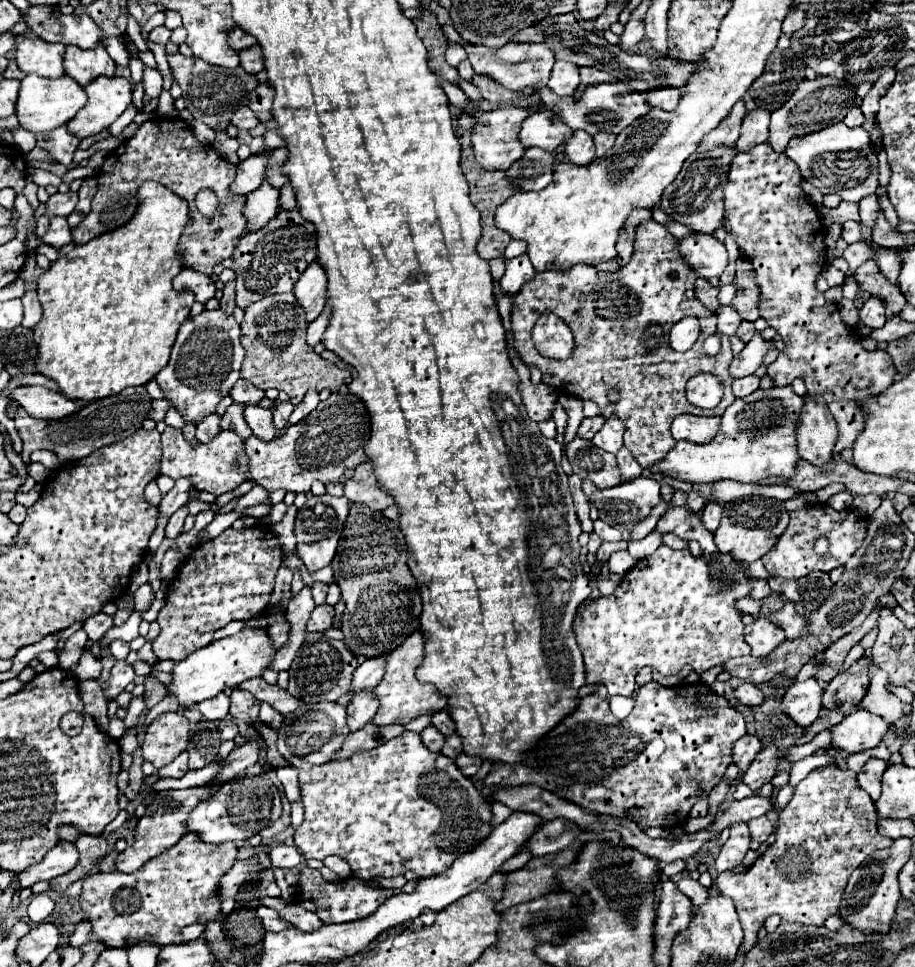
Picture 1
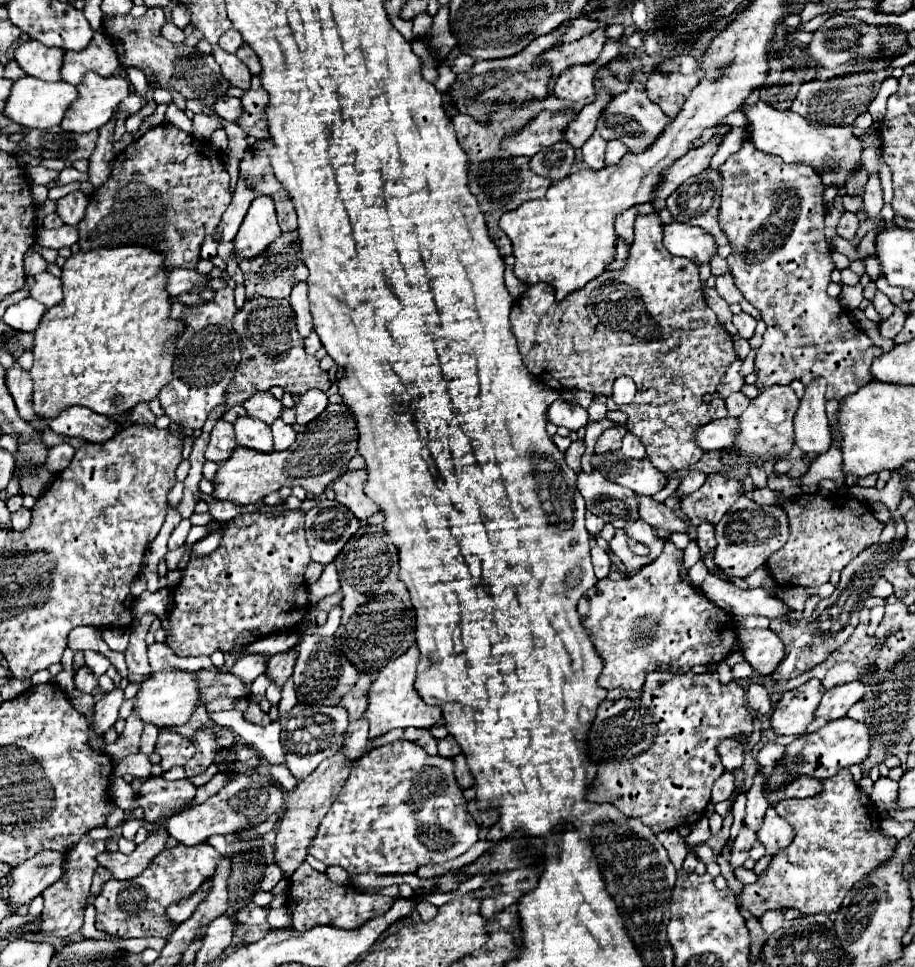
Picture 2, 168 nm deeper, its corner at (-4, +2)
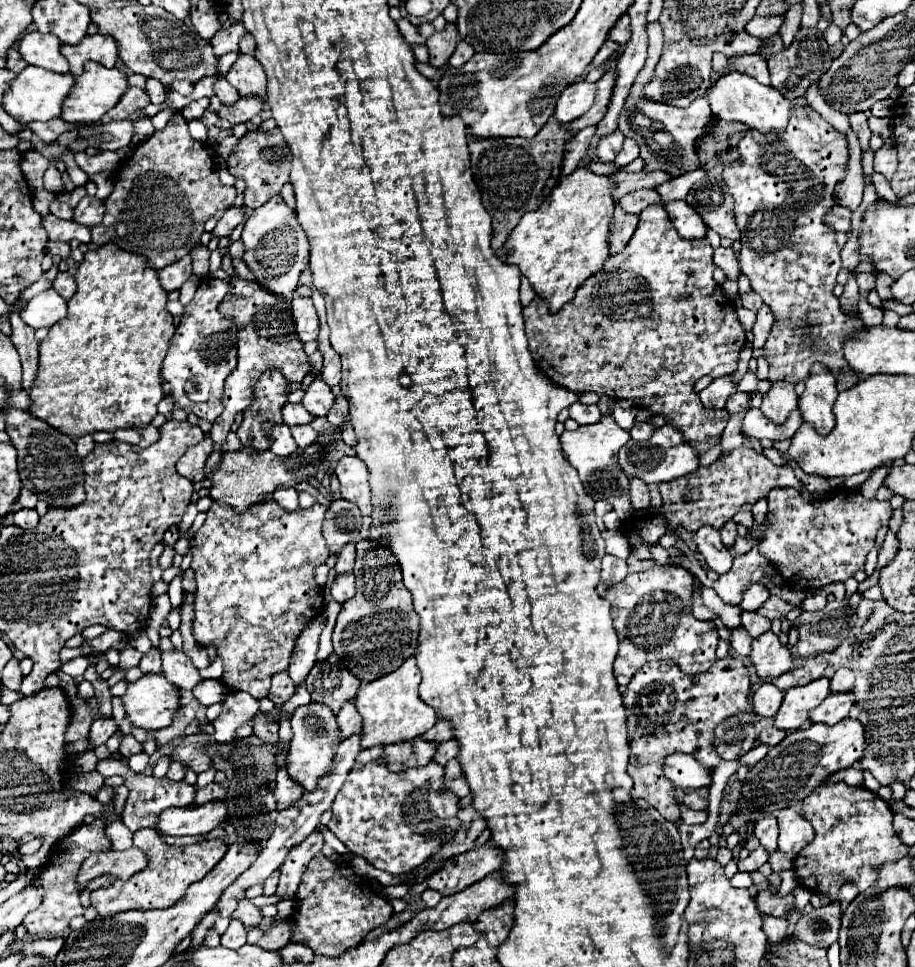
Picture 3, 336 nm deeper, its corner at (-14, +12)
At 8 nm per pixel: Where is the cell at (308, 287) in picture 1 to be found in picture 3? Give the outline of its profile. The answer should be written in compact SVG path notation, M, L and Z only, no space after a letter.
M294 298L290 302L292 308L292 318L294 318L294 328L298 338L302 342L310 342L318 338L318 314L314 310L314 304L310 298Z

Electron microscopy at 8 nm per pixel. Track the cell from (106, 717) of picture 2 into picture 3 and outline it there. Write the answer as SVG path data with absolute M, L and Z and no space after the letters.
M98 718L98 720L94 720L94 724L90 728L90 734L88 734L88 748L94 750L94 748L102 746L116 730L118 728L116 728L114 718Z

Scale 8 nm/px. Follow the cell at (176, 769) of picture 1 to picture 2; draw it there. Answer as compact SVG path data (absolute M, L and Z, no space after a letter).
M150 776L138 792L138 806L144 810L144 820L154 824L162 816L168 816L184 804L190 804L194 794L196 786L188 778L168 782L154 780L154 776Z

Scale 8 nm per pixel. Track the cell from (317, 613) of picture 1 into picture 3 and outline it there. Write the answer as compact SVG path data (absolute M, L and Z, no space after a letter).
M338 574L332 584L332 594L340 604L350 600L354 596L354 574Z

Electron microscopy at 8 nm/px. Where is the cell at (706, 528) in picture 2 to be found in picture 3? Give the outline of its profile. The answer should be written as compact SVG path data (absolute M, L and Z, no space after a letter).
M702 526L694 534L694 542L698 546L698 552L704 556L706 564L714 572L726 574L730 570L730 566L732 566L732 552L722 546L718 530L714 530L712 526Z

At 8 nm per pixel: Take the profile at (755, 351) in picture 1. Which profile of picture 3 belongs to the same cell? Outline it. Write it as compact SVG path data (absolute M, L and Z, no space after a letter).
M722 376L700 392L700 402L704 408L724 408L732 392L736 392L736 382L732 382L732 376Z

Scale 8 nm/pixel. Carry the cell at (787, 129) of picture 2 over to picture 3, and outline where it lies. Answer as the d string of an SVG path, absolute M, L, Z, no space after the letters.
M730 70L726 74L722 74L708 92L708 102L710 102L710 110L714 116L722 118L722 120L730 120L730 122L742 122L748 128L756 128L758 132L766 134L766 132L782 132L788 124L790 118L790 108L796 104L802 104L806 100L796 98L796 100L788 100L784 98L776 88L772 86L764 86L760 84L756 78L740 74L736 70Z

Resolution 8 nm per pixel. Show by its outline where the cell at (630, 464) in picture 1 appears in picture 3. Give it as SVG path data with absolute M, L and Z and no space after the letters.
M636 422L630 432L632 440L636 440L636 442L646 442L646 440L650 440L652 434L654 434L654 428L648 422Z

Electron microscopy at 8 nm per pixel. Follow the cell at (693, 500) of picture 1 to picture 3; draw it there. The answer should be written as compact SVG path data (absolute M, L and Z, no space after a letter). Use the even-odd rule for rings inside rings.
M738 446L726 454L722 454L714 464L710 464L708 468L698 468L696 472L688 474L686 478L676 478L674 482L666 482L660 486L660 494L662 494L662 508L660 508L660 516L654 514L654 512L634 512L632 516L628 516L626 520L626 538L630 542L630 552L632 556L636 556L638 560L650 560L652 554L650 554L650 548L658 544L658 540L666 534L666 528L670 526L672 530L678 530L678 528L684 528L688 532L696 532L698 528L702 526L714 526L716 530L720 530L728 518L732 518L736 512L740 510L752 510L752 506L760 500L760 498L766 498L768 492L772 488L794 488L798 492L802 492L802 480L796 478L794 470L790 466L776 466L772 464L766 456L758 454L754 448L750 446ZM732 458L740 458L740 464L736 464ZM674 516L676 516L676 522L674 524ZM646 522L646 524L642 524ZM640 540L640 542L638 542Z

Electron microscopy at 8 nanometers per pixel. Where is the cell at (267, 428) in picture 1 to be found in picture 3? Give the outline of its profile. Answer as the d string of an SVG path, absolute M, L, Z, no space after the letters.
M292 426L292 436L300 448L308 448L318 442L320 434L314 432L312 426Z

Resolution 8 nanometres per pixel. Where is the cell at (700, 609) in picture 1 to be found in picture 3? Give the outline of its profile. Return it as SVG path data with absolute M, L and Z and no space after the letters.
M652 566L646 572L628 574L628 578L614 586L598 586L598 594L610 602L616 634L620 638L620 650L614 662L614 674L620 684L630 684L632 676L650 660L674 660L684 674L706 672L716 660L718 632L710 628L710 622L700 622L692 616L692 574L680 566Z

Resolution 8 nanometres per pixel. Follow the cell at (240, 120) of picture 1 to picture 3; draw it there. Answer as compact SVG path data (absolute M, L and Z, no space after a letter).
M218 78L218 80L216 80L216 84L214 84L214 94L216 94L218 100L220 100L222 104L226 104L226 106L234 104L234 102L240 98L240 94L234 90L234 86L230 86L230 84L226 82L226 78Z

